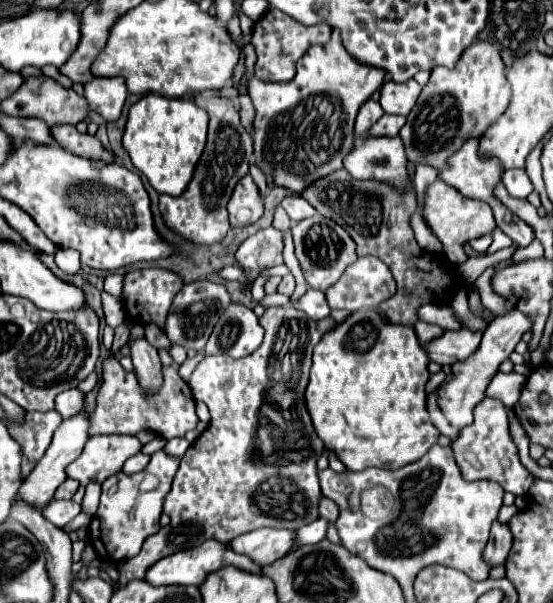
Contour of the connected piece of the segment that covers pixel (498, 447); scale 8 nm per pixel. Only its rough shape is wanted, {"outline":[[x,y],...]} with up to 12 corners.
{"outline":[[477,404],[451,444],[465,480],[493,480],[525,496],[533,474],[519,462],[507,408]]}

